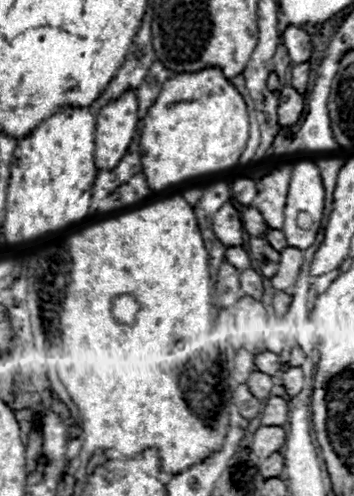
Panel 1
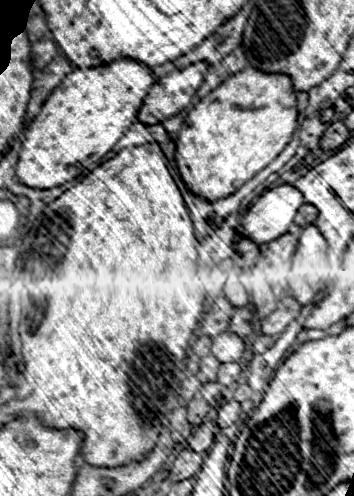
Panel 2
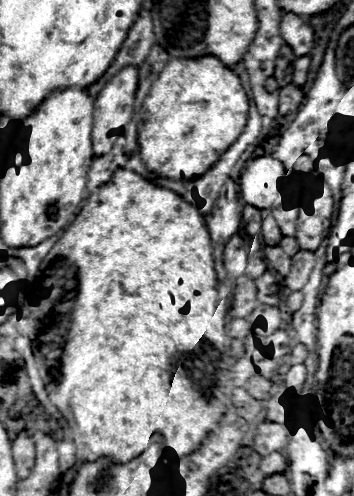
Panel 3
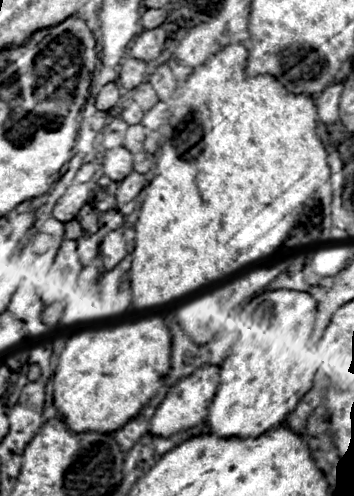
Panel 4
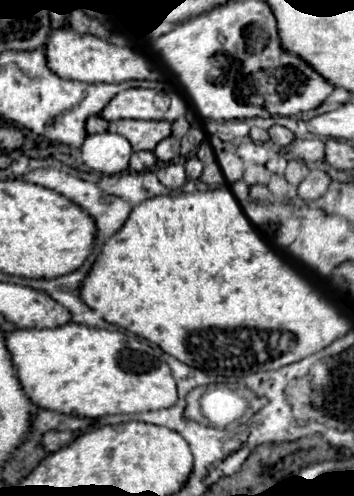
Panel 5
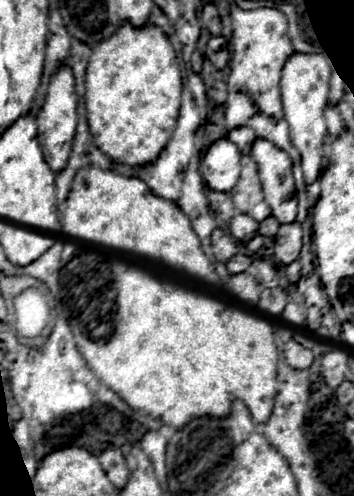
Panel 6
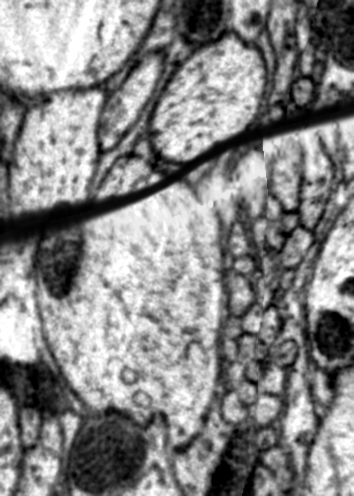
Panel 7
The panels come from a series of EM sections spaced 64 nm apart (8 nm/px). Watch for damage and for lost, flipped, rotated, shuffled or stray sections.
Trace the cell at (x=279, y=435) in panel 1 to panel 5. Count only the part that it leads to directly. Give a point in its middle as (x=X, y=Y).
(x=339, y=153)

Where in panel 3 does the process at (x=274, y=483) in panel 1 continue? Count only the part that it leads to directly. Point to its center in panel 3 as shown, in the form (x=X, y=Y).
(x=278, y=485)

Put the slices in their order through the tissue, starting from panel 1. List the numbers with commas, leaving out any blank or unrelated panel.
1, 2, 3, 4, 5, 6, 7

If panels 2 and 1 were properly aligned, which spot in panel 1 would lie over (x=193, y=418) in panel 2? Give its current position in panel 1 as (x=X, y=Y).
(x=256, y=391)

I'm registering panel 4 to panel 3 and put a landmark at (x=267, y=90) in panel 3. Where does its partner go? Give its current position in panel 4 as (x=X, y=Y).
(x=37, y=370)

